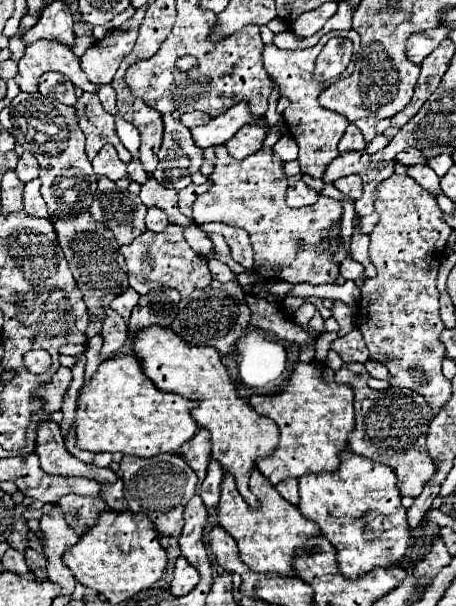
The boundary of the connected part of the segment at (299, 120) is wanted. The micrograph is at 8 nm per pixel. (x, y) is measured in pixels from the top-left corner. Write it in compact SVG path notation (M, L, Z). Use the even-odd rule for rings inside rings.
M330 31L326 33L320 43L312 49L296 49L296 51L282 51L274 45L264 45L264 51L262 51L262 63L264 63L264 69L268 71L268 75L280 85L280 95L282 97L288 97L290 99L290 105L288 109L284 111L284 121L286 125L290 127L288 133L296 139L298 147L300 147L300 155L298 155L298 163L302 167L302 173L310 175L312 179L320 179L324 169L328 167L328 163L332 159L338 157L338 141L342 139L346 127L350 125L346 117L334 113L334 111L326 111L324 107L320 107L318 103L318 95L322 93L322 89L326 89L328 83L320 83L314 79L312 71L314 71L314 63L316 63L316 57L320 55L320 49L324 47L324 43L332 37L346 37L354 43L356 51L360 47L360 39L358 39L358 33L356 31Z

